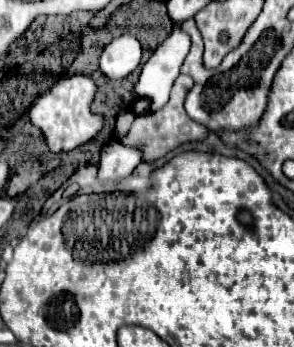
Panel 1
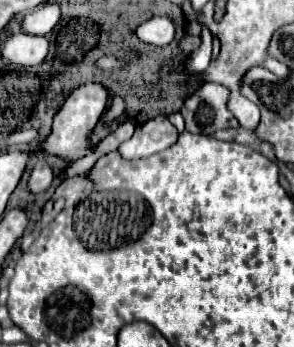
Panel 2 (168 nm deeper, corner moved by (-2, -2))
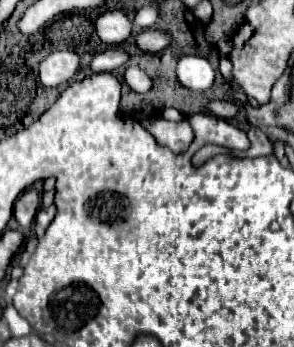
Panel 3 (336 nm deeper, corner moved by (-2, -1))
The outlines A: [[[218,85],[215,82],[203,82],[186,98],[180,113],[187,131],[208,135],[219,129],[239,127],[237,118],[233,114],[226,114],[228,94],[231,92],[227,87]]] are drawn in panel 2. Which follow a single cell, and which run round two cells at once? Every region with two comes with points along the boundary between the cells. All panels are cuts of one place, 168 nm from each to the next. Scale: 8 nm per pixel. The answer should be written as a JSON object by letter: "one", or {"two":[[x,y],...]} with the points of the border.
{"A":"one"}

